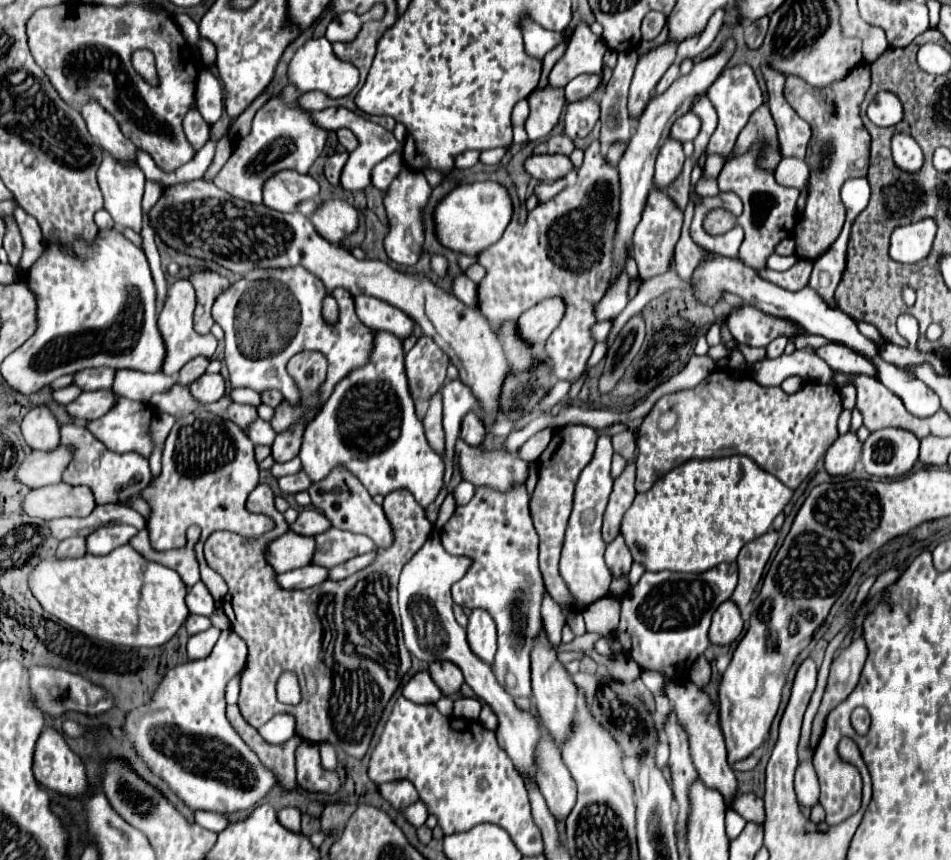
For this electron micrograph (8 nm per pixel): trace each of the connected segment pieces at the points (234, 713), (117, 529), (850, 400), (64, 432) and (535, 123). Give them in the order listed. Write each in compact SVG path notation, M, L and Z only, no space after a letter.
M237 704L227 706L227 718L229 718L231 726L239 732L239 736L259 754L261 762L277 774L283 788L285 790L297 788L297 782L295 782L295 750L297 750L301 738L293 736L293 738L289 738L289 742L283 742L281 746L269 746L269 742L265 742L261 738L259 730L249 726L249 722L245 722Z
M125 524L103 526L87 536L87 554L105 556L111 550L115 550L117 546L127 544L129 538L135 534L137 534L137 530L133 526L125 526Z
M847 382L847 384L841 388L841 398L843 398L843 408L845 408L845 410L853 410L853 408L855 408L855 396L857 396L857 392L855 392L853 382Z
M71 422L61 426L61 444L71 444L77 446L77 454L73 462L67 466L63 472L63 480L67 484L85 484L93 490L97 504L105 502L131 502L131 508L139 510L143 516L149 514L149 508L141 508L143 500L137 498L141 488L145 488L151 482L151 470L149 470L149 460L137 452L127 452L127 454L117 454L107 450L101 440L97 440L85 426L83 422Z
M547 88L547 90L535 90L529 98L529 106L531 106L531 114L527 118L525 130L529 134L529 140L535 142L539 138L545 138L551 128L557 124L563 104L565 104L565 96L563 96L563 88Z

